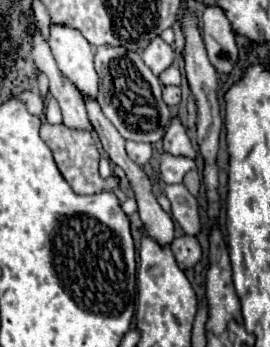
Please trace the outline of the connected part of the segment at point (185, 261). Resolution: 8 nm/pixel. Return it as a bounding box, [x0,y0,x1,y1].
[172,234,202,268]

